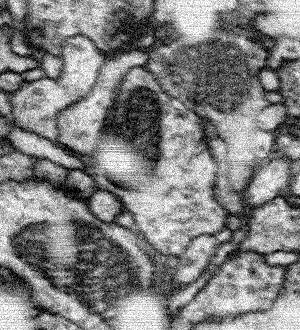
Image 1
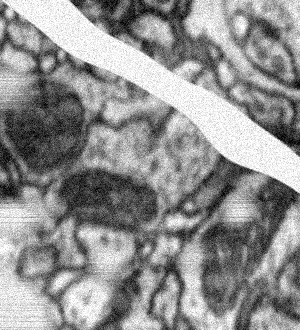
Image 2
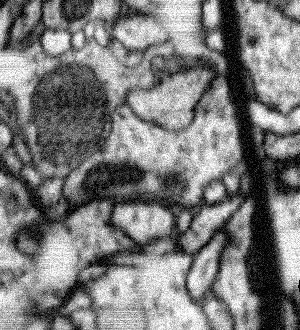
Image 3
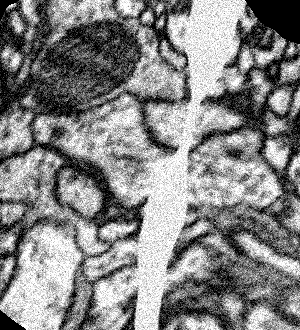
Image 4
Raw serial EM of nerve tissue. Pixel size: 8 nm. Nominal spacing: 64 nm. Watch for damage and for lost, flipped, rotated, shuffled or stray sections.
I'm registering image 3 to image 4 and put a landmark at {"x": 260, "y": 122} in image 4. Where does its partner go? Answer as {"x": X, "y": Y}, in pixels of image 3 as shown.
{"x": 216, "y": 68}

